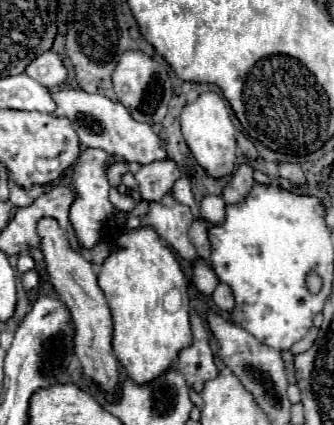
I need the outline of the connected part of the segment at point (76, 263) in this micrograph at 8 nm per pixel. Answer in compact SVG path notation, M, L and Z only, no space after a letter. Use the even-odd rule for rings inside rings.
M43 218L37 226L41 236L41 252L45 256L47 272L51 276L51 284L55 286L59 298L71 308L71 316L75 322L75 354L83 366L83 372L89 380L93 380L105 394L115 394L119 388L119 362L113 352L113 322L111 322L111 310L105 302L103 290L97 284L97 276L91 268L91 264L77 254L57 220Z

